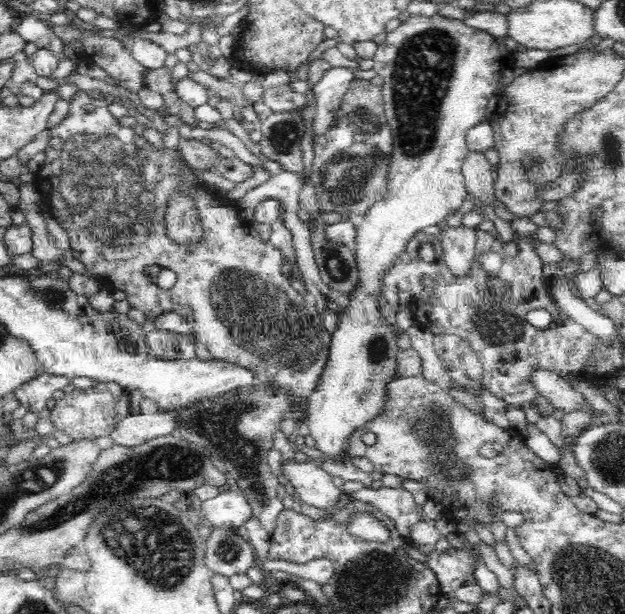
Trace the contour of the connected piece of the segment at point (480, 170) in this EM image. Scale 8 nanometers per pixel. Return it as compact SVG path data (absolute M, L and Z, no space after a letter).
M471 152L461 167L461 173L465 180L466 190L478 203L492 207L492 211L504 221L522 219L520 214L514 214L506 208L504 202L497 199L495 193L497 173L484 154Z

